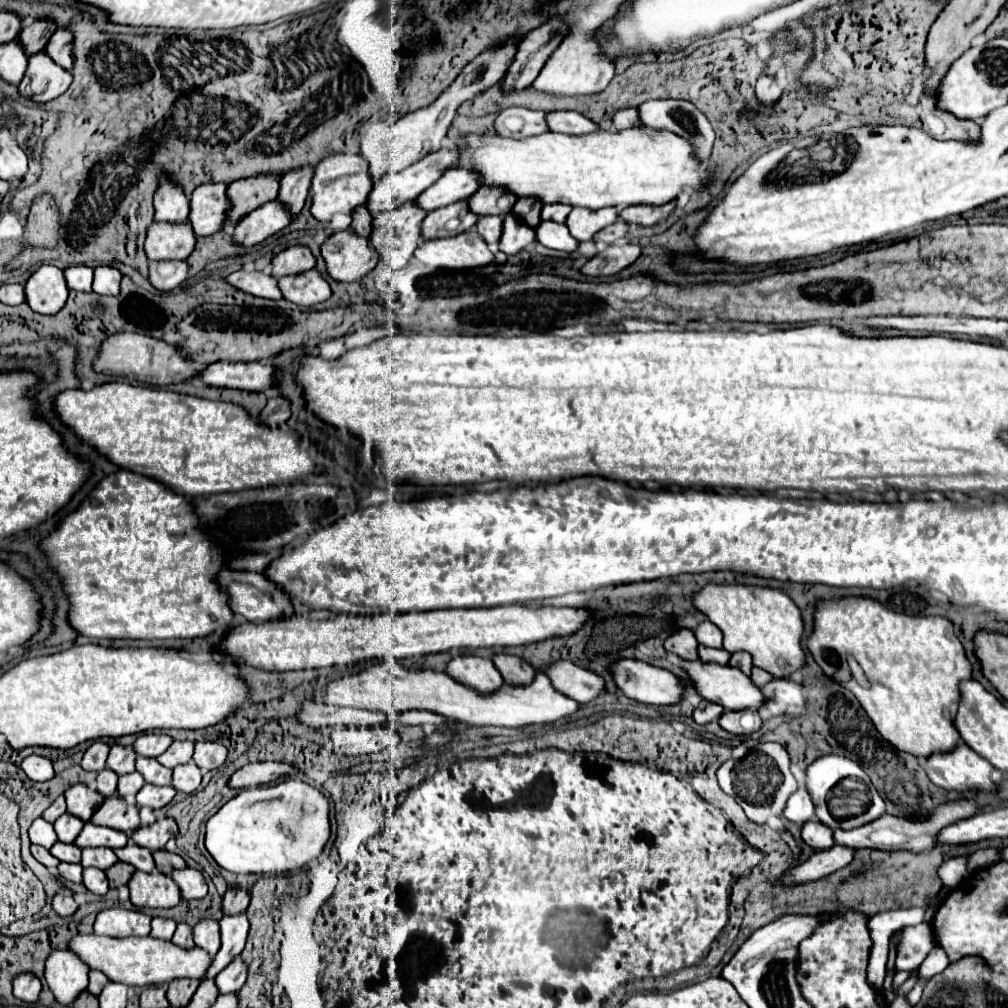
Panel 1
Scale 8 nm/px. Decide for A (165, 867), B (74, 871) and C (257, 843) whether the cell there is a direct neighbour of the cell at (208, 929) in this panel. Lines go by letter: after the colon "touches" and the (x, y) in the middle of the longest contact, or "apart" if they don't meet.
A: apart
B: apart
C: apart

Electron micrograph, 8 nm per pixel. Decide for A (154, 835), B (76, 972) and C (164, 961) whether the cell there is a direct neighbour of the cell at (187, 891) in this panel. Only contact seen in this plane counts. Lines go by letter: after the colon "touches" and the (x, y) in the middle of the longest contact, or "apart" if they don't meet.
A: apart
B: apart
C: apart

